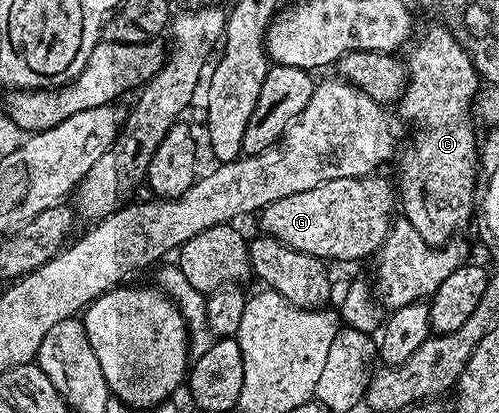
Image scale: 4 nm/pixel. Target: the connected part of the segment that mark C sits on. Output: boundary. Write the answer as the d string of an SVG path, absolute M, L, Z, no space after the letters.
M433 24L423 36L421 42L412 50L410 56L406 57L406 64L408 69L408 79L406 90L403 93L402 100L397 104L397 111L415 128L419 130L419 138L413 139L404 149L403 147L398 151L395 164L398 164L400 173L395 176L395 187L397 191L397 200L402 217L413 225L413 228L420 233L421 238L425 240L427 244L433 247L446 246L448 242L452 241L458 234L456 232L461 231L469 222L473 208L477 206L477 186L475 190L475 182L477 180L477 172L479 173L479 167L481 164L481 156L479 153L479 139L475 136L475 125L473 119L473 107L474 101L478 97L478 92L481 88L481 79L476 72L475 65L472 64L471 57L468 56L468 52L457 39L451 34L447 27L441 24Z

